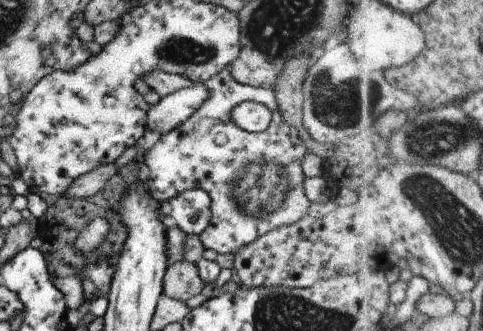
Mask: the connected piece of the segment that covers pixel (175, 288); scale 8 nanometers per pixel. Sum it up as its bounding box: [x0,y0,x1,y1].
[163,260,205,302]

